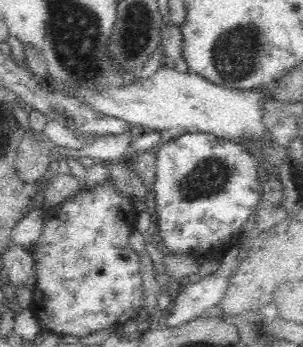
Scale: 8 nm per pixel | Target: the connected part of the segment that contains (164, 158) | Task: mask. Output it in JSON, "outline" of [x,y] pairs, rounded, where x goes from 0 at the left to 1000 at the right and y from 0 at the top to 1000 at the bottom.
{"outline":[[[627,378],[594,389],[584,401],[561,403],[551,412],[531,412],[515,464],[512,524],[502,530],[508,579],[515,582],[512,605],[515,648],[521,648],[521,703],[531,703],[554,732],[620,735],[640,744],[670,744],[673,749],[733,746],[739,729],[752,723],[752,715],[779,706],[792,683],[799,648],[848,611],[848,597],[861,573],[861,533],[851,522],[858,504],[865,504],[861,481],[832,435],[822,435],[815,424],[792,409],[703,383]]]}

